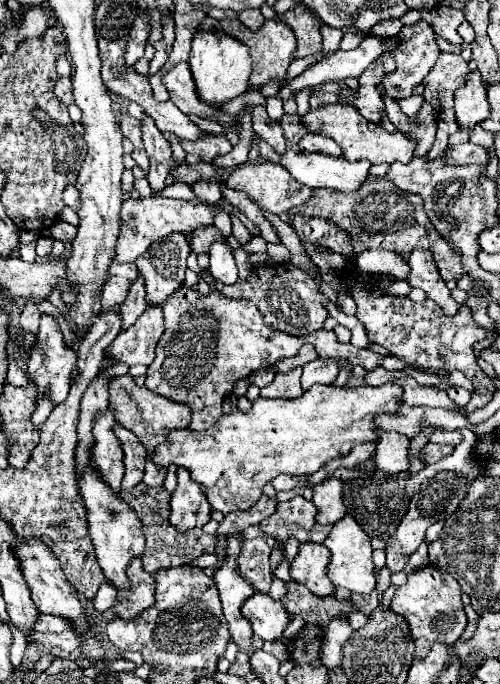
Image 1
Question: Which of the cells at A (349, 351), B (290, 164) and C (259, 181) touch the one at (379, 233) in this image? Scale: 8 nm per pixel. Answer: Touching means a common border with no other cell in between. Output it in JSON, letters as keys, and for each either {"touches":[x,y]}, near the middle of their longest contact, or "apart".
{"A":"apart","B":{"touches":[341,190]},"C":{"touches":[299,204]}}

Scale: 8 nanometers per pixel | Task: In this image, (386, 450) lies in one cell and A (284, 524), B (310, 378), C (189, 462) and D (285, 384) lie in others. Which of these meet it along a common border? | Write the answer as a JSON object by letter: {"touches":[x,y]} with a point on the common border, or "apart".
{"A":"apart","B":"apart","C":{"touches":[376,434]},"D":"apart"}

